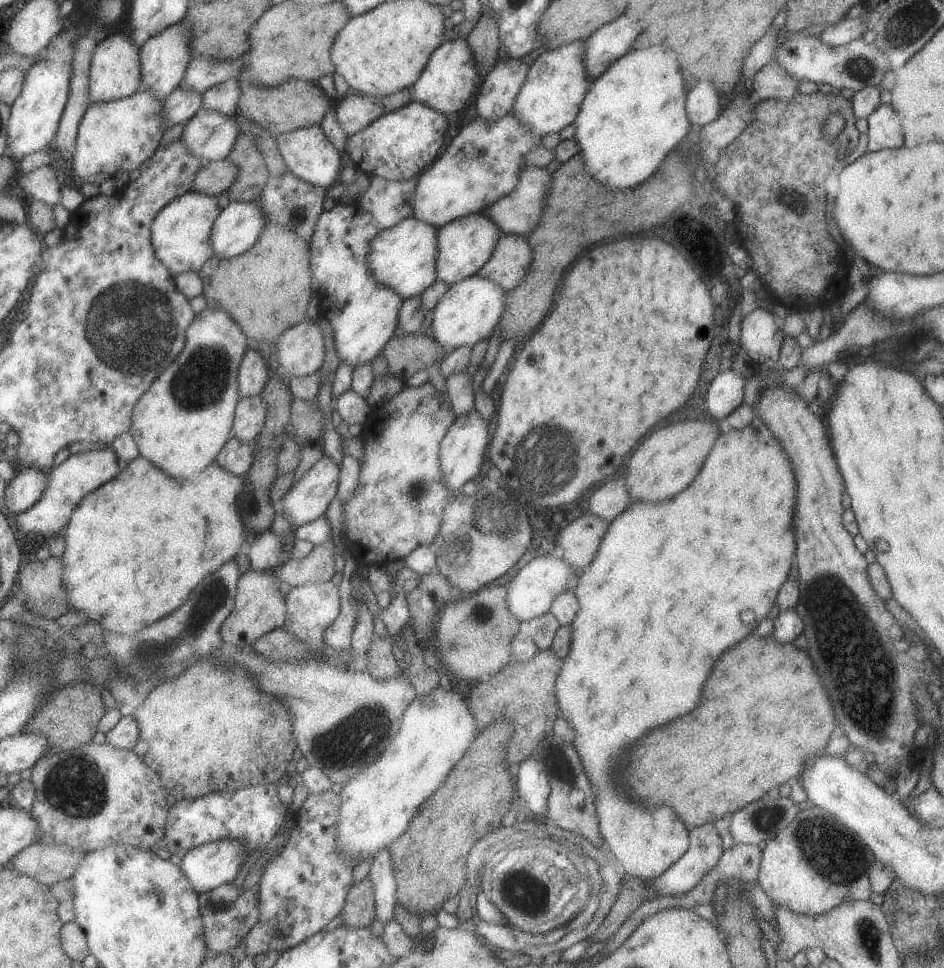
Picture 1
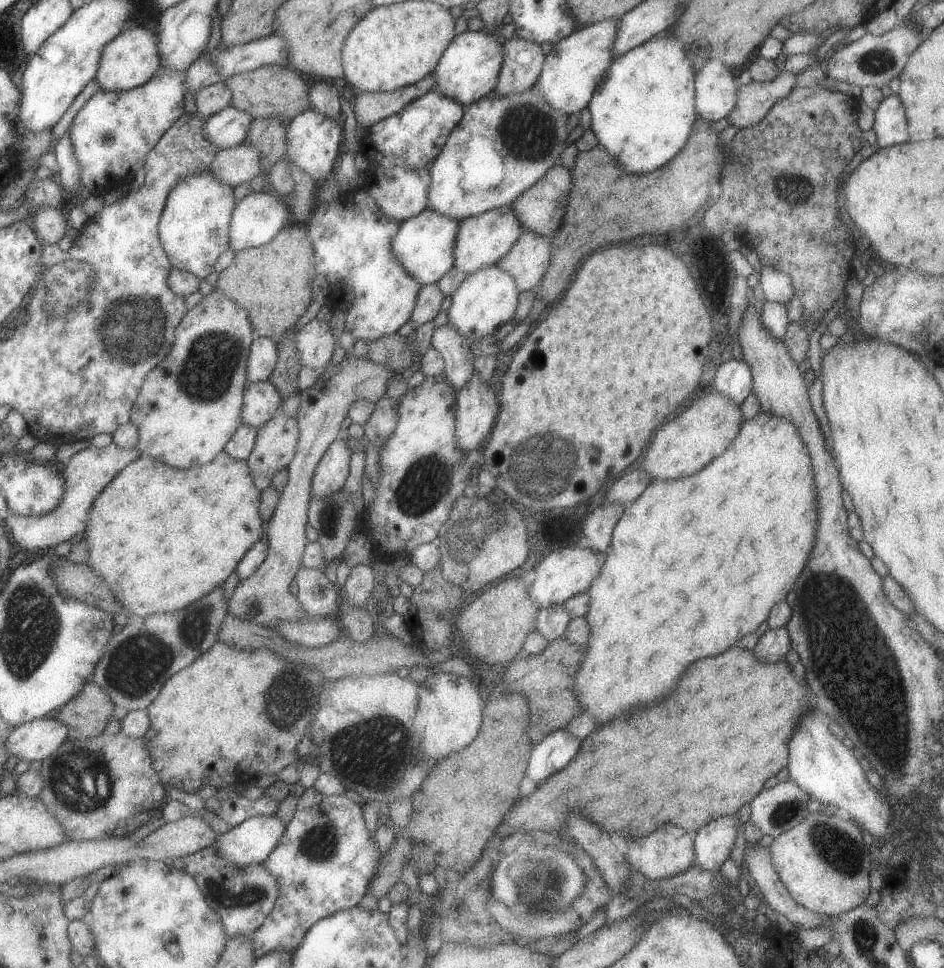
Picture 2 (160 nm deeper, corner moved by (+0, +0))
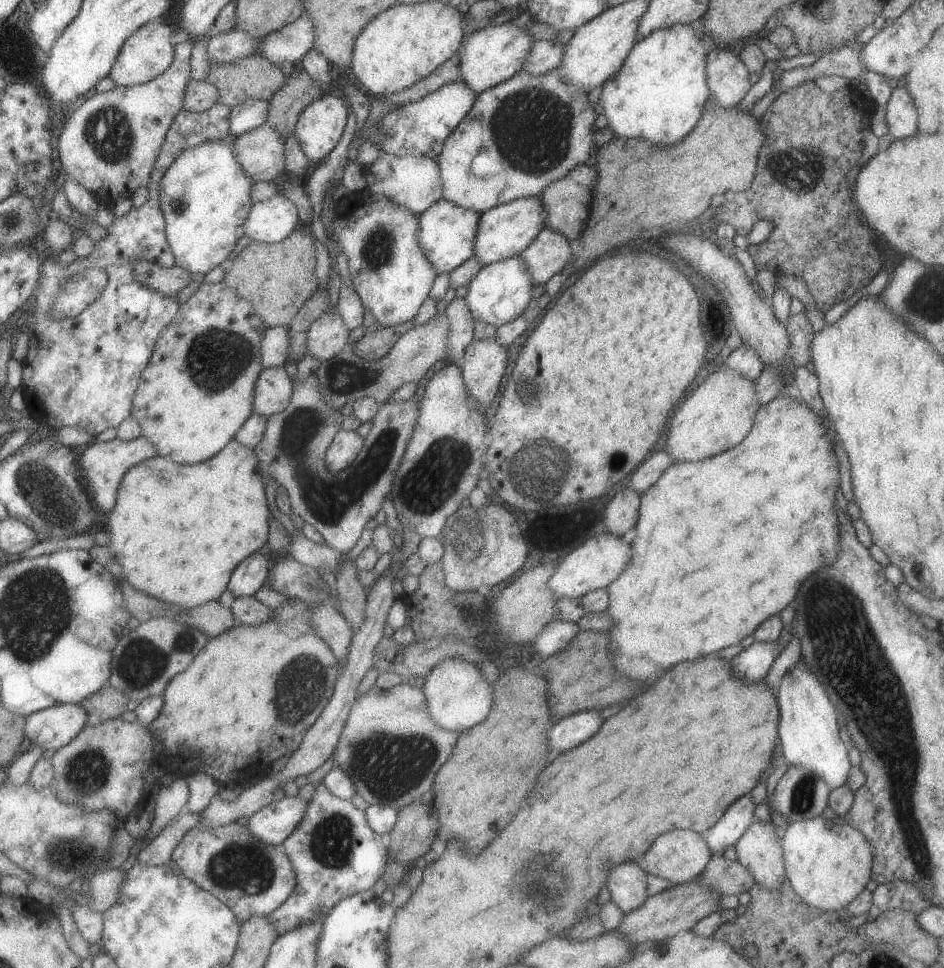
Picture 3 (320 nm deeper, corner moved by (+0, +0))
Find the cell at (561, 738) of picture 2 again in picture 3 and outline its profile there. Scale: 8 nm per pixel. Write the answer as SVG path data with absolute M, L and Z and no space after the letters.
M581 710L575 714L569 714L565 718L555 721L553 726L547 728L547 740L549 740L549 750L553 752L563 752L569 750L599 730L603 724L603 718L599 712L593 710Z

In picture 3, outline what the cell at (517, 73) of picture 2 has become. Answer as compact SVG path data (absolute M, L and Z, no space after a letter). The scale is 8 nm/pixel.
M533 40L525 64L521 66L521 72L541 76L549 70L557 69L561 56L563 56L563 44L553 40Z

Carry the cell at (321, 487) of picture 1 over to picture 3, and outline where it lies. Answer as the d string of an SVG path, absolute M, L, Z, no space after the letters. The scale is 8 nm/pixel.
M335 429L323 458L327 472L335 474L352 464L361 450L363 442L364 439L357 434L356 430Z

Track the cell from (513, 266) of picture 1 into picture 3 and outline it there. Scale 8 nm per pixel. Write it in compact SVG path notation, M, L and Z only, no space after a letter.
M545 227L519 252L535 286L543 286L553 275L564 272L571 256L567 238Z

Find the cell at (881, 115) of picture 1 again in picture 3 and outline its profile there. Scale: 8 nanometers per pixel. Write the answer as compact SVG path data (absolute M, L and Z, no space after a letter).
M905 87L893 89L886 105L885 126L891 137L901 140L917 134L917 113Z

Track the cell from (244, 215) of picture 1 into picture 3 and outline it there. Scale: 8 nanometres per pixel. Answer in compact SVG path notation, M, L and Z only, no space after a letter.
M285 193L273 194L261 202L252 202L249 214L243 222L243 236L259 244L279 243L285 239L298 225L298 215L295 206L288 200Z

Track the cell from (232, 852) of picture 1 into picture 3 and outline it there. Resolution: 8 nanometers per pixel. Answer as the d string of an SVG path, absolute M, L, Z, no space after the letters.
M298 796L273 800L247 818L247 834L265 846L278 847L303 818L305 806L307 802Z

